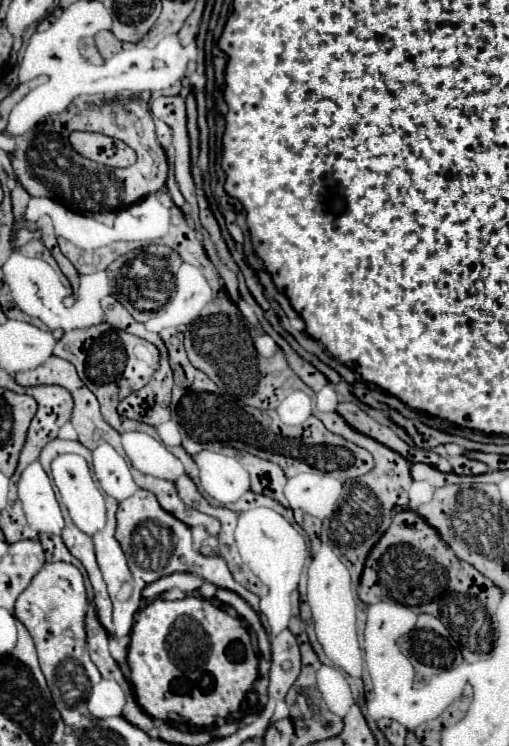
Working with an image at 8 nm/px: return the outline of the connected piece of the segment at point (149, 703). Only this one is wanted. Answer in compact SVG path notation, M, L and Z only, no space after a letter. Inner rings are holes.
M157 599L137 615L131 631L129 667L137 703L147 715L163 721L179 715L191 725L209 727L217 719L227 719L241 709L243 699L253 691L253 683L259 677L259 655L253 649L249 631L243 621L227 615L207 599ZM185 617L197 619L211 639L211 655L203 669L179 669L173 665L173 659L169 655L167 635L173 627L173 621Z

